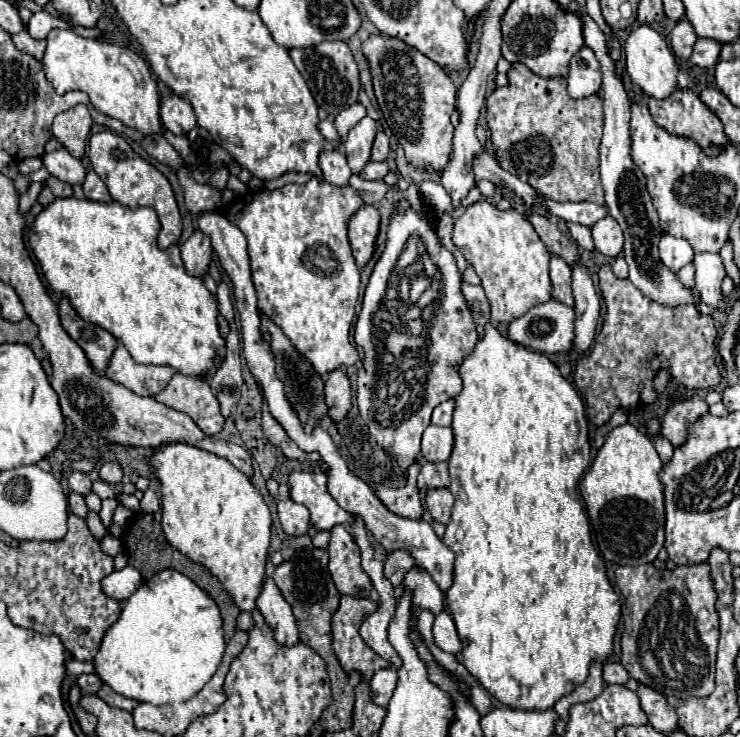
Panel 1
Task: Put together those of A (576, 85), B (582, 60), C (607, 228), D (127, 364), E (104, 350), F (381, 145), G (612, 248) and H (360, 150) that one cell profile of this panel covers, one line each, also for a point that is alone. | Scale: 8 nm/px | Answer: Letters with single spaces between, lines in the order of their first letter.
A B
C G
D
E
F
H

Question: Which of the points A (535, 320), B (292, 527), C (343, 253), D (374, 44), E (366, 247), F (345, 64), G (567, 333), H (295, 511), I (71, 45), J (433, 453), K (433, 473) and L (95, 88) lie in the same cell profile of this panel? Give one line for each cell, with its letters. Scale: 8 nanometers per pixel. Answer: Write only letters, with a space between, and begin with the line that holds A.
A G
B H
C
D
E
F
I L
J
K

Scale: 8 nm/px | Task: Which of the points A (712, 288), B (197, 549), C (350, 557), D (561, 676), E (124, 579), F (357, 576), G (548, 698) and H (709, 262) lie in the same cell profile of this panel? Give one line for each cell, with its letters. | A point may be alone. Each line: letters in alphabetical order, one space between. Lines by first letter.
A H
B
C F
D G
E

